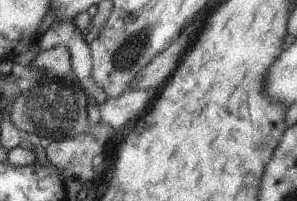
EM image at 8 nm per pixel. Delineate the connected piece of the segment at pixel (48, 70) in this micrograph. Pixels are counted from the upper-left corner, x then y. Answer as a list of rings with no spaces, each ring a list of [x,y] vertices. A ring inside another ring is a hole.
[[[65,45],[53,47],[48,51],[41,51],[30,64],[37,71],[42,71],[43,76],[49,78],[72,78],[72,62],[69,49]]]

